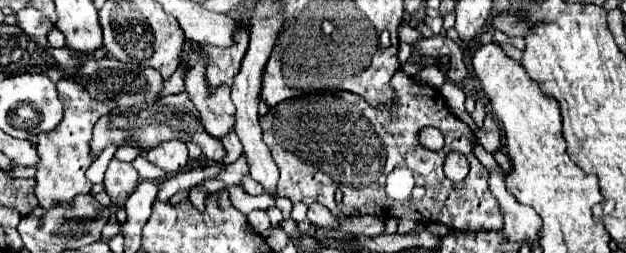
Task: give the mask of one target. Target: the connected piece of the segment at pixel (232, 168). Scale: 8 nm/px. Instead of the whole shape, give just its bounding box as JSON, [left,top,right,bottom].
[216,154,248,186]

